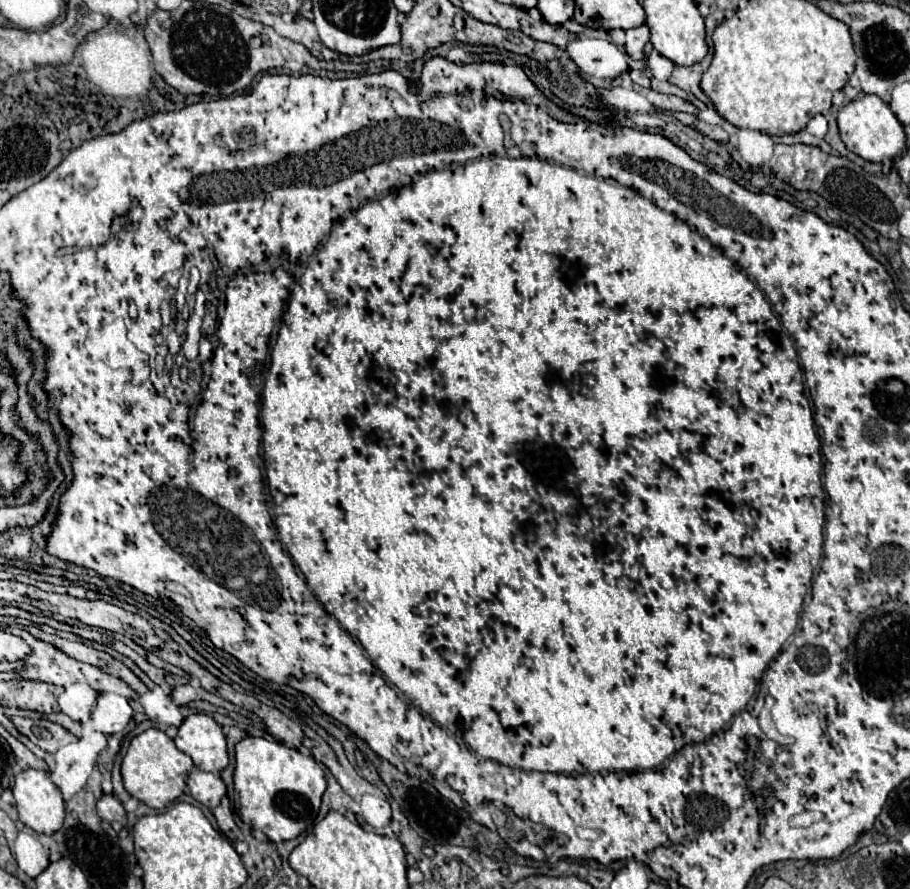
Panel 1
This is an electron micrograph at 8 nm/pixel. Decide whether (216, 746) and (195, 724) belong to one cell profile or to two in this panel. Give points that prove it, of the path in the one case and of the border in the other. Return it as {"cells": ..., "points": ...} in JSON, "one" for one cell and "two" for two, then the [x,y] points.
{"cells":"one","points":[[211,739]]}

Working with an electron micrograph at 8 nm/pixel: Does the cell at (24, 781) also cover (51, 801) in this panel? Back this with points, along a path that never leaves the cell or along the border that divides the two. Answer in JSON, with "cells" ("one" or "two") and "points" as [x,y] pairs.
{"cells":"one","points":[[35,796]]}

